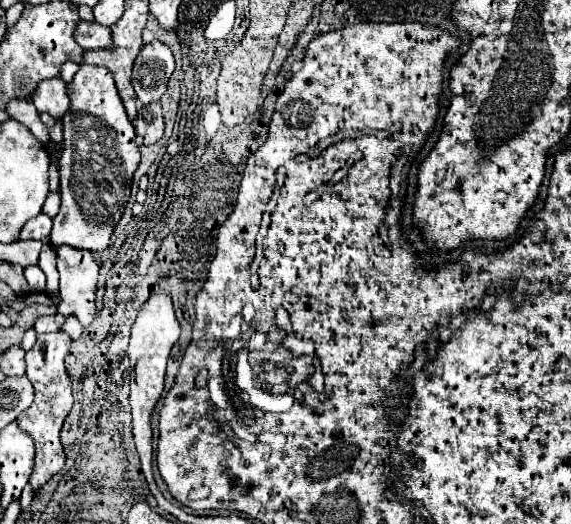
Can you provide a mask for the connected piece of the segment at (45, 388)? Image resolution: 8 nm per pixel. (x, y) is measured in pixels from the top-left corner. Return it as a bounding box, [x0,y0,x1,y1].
[17,330,73,492]

